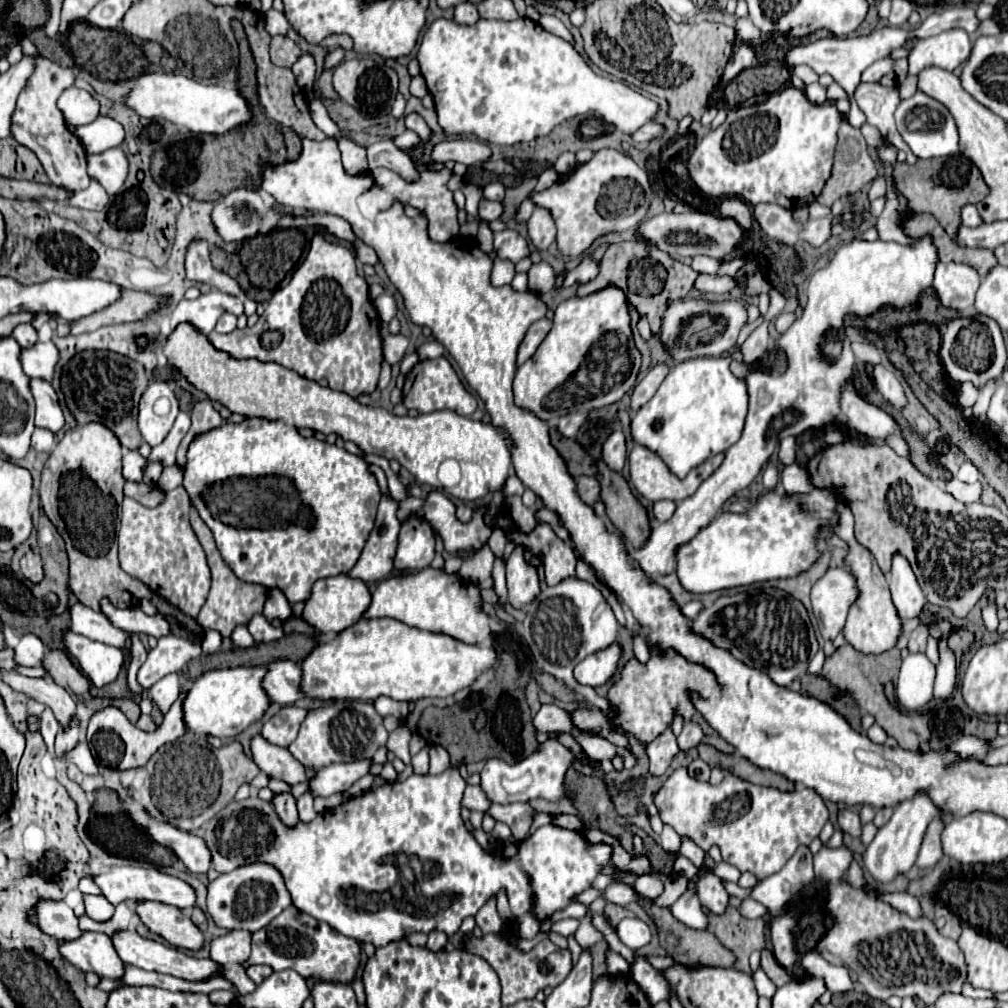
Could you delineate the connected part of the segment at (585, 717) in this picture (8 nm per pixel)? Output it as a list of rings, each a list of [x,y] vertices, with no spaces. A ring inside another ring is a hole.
[[[579,707],[571,715],[573,715],[573,723],[585,733],[597,733],[601,727],[603,729],[611,729],[613,727],[613,723],[601,711],[589,711],[585,707]]]

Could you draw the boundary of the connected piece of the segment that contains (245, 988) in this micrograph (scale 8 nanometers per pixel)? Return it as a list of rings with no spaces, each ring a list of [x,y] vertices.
[[[243,929],[229,931],[227,935],[215,937],[211,941],[211,959],[223,967],[227,979],[235,985],[237,995],[247,995],[257,989],[257,985],[247,977],[241,963],[251,953],[251,933]]]

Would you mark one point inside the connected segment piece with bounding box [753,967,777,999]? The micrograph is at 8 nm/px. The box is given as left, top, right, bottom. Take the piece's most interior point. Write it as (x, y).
(764, 985)

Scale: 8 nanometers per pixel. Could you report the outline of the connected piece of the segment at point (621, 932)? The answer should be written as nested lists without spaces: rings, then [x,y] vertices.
[[[633,917],[633,919],[623,919],[617,925],[617,935],[619,939],[633,951],[645,947],[651,943],[651,929],[647,923],[643,923],[641,919]]]

